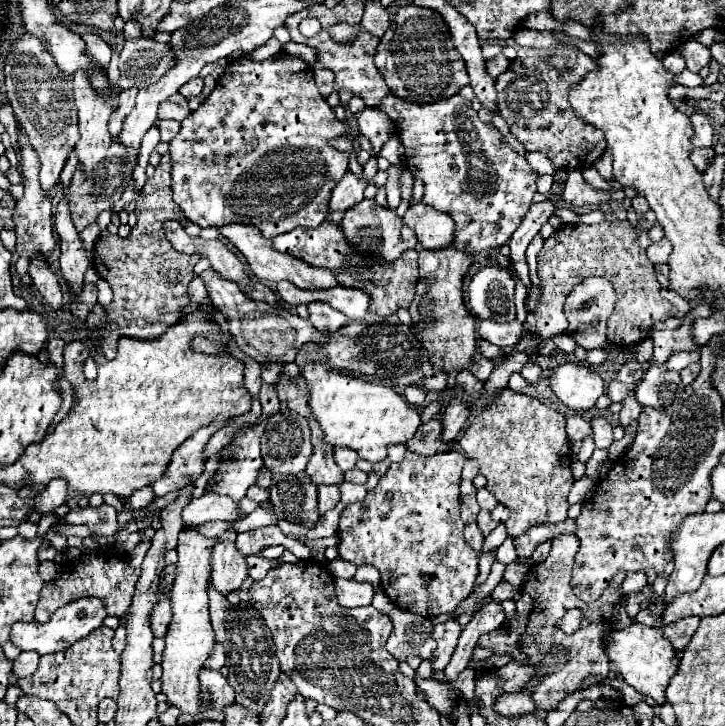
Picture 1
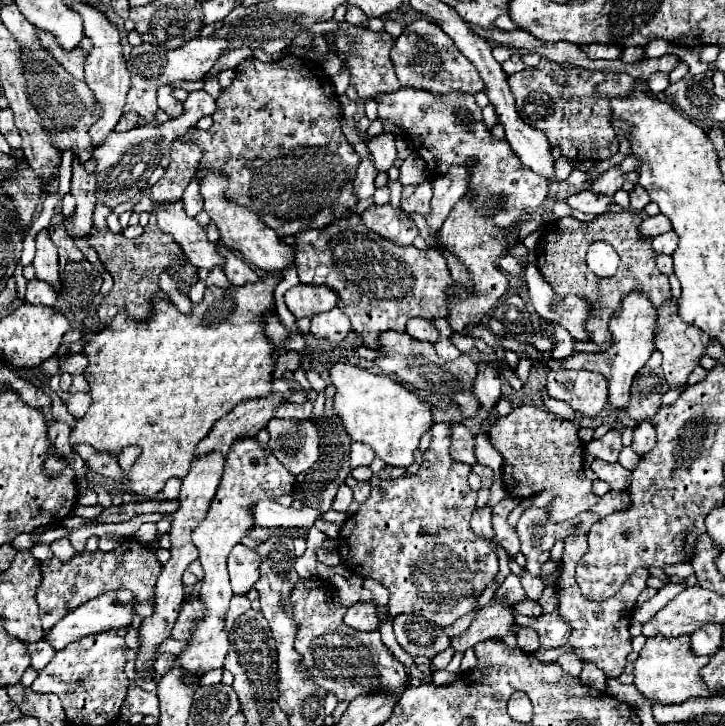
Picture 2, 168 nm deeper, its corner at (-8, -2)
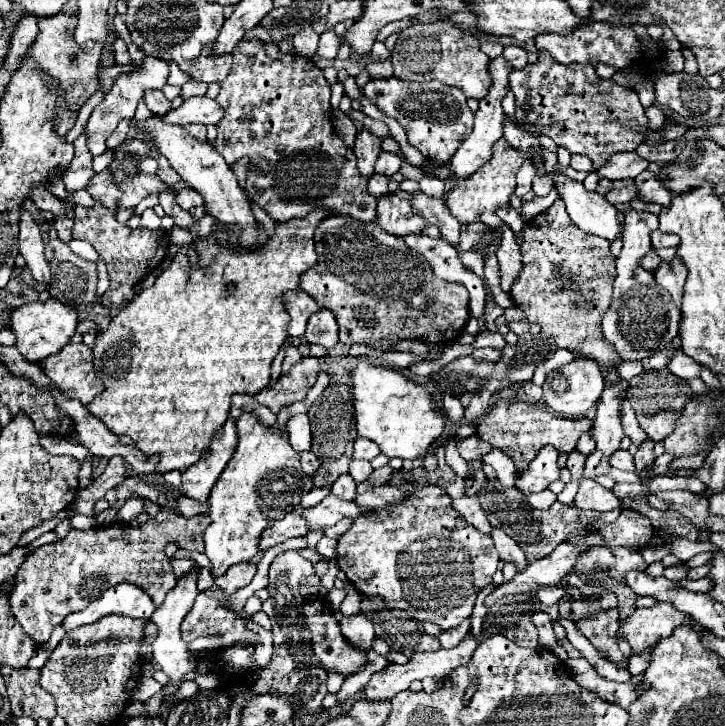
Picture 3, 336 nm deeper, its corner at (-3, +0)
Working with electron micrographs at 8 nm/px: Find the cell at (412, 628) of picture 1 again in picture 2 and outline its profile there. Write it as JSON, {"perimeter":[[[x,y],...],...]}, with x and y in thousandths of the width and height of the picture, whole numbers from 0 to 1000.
{"perimeter":[[[552,846],[541,854],[541,862],[549,887],[566,904],[588,904],[596,909],[621,890],[621,879],[612,873],[612,868],[607,862],[596,862],[596,857],[588,851]]]}

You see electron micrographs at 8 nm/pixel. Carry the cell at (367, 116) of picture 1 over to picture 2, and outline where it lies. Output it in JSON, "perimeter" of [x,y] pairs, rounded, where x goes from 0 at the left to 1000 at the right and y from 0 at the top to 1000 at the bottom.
{"perimeter":[[[527,185],[516,193],[510,193],[508,204],[510,204],[516,226],[524,237],[532,237],[535,231],[541,231],[543,220],[546,220],[546,198],[543,198],[541,185]]]}

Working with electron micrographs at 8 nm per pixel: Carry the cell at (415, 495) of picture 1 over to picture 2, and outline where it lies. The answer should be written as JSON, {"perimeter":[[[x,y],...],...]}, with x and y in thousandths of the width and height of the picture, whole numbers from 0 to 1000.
{"perimeter":[[[610,581],[610,584],[599,584],[596,587],[596,609],[593,609],[593,620],[588,623],[585,628],[585,636],[579,642],[579,647],[574,653],[554,653],[552,658],[543,658],[543,661],[530,661],[524,664],[524,669],[513,672],[513,680],[508,686],[505,694],[497,697],[497,702],[488,708],[488,713],[483,711],[472,730],[469,730],[469,738],[463,741],[463,755],[466,755],[466,763],[472,766],[472,777],[488,788],[491,793],[497,796],[513,796],[519,802],[524,802],[527,807],[532,807],[535,818],[538,818],[538,848],[549,848],[549,846],[579,846],[585,848],[588,854],[599,857],[601,862],[612,865],[612,862],[621,862],[626,860],[632,851],[637,851],[640,846],[651,843],[659,832],[659,824],[662,818],[668,815],[668,810],[684,796],[687,791],[687,766],[684,766],[684,752],[679,747],[673,747],[670,741],[662,741],[651,733],[648,727],[648,713],[651,713],[651,705],[657,700],[657,678],[646,669],[646,653],[648,653],[648,642],[646,639],[637,639],[637,636],[629,636],[623,634],[618,617],[621,617],[621,584],[623,581]]]}

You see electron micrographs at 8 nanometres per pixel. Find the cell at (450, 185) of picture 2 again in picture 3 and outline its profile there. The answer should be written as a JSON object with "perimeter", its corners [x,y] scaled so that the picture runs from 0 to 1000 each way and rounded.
{"perimeter":[[[688,77],[683,83],[677,83],[677,105],[680,105],[680,118],[677,124],[672,127],[669,135],[661,138],[661,152],[655,154],[655,171],[652,171],[652,182],[639,193],[639,198],[633,201],[633,207],[625,212],[625,218],[619,220],[619,234],[625,237],[622,245],[614,245],[614,270],[622,264],[622,259],[628,259],[628,253],[633,253],[636,248],[644,248],[644,242],[650,242],[658,231],[663,231],[674,218],[677,218],[677,201],[683,198],[683,193],[688,193],[694,187],[694,149],[691,149],[691,138],[702,121],[702,113],[699,113],[699,105],[702,99],[708,96],[702,91],[702,85]]]}

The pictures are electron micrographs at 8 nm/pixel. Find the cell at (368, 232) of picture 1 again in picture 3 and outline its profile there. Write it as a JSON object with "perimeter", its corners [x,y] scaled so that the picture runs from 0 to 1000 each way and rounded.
{"perimeter":[[[548,270],[523,273],[517,309],[542,325],[578,322],[589,311],[581,298],[570,295],[564,275]]]}

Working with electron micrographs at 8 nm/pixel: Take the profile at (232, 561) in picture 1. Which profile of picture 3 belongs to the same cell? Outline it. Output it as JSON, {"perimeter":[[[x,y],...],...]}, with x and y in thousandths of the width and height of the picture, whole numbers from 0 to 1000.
{"perimeter":[[[338,771],[338,774],[330,774],[330,777],[319,780],[305,796],[297,796],[297,804],[305,813],[310,813],[313,818],[321,818],[324,813],[341,807],[349,799],[352,788],[354,788],[354,777]]]}

